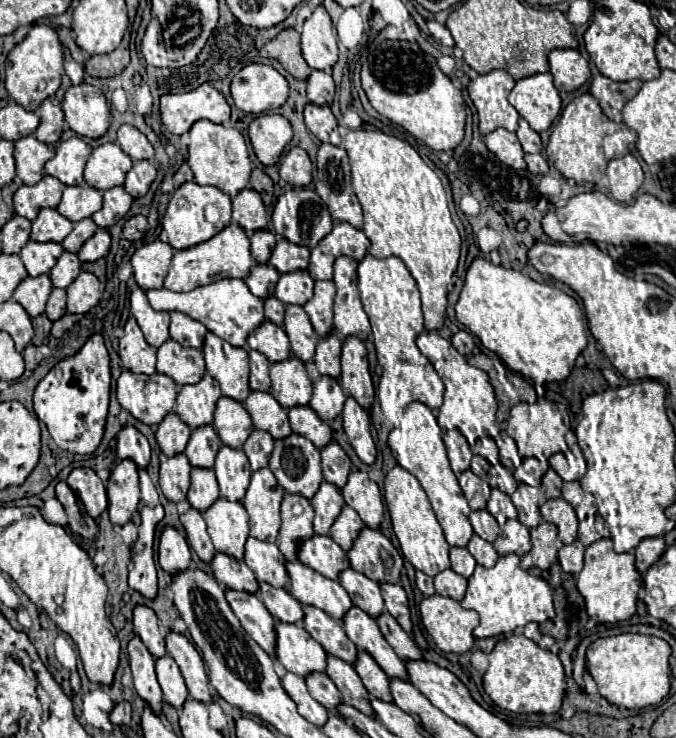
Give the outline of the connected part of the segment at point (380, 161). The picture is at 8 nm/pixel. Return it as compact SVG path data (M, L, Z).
M379 129L349 131L341 147L349 155L353 191L363 207L363 233L371 241L369 253L377 259L391 255L403 259L421 291L425 329L441 329L447 288L457 269L461 249L461 237L451 219L441 179L407 141L385 135Z

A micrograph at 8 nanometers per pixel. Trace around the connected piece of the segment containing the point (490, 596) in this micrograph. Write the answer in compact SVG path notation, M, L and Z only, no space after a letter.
M503 555L489 569L477 565L473 575L469 577L469 587L461 605L465 609L475 609L481 617L481 623L473 631L475 637L495 637L503 633L513 633L515 629L521 629L531 621L543 623L555 617L553 591L549 583L521 569L517 563L517 555Z

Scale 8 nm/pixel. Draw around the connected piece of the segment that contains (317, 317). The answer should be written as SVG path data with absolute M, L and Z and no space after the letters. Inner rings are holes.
M315 281L315 295L305 303L305 313L309 315L313 329L319 337L325 337L333 331L333 299L335 283L333 281Z

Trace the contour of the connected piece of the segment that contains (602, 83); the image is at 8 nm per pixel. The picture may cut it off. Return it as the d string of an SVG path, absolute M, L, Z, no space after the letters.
M597 75L591 81L591 95L599 101L603 113L611 121L621 123L621 109L623 109L623 105L637 95L641 85L643 83L639 79L615 83L615 81L611 81L611 79L603 77L603 75Z

